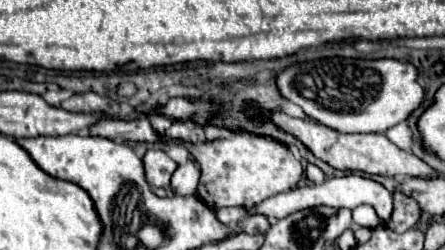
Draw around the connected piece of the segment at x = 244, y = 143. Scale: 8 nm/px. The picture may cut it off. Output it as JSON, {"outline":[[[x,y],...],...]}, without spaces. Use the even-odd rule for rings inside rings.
{"outline":[[[236,133],[230,139],[206,141],[200,145],[184,145],[202,169],[198,195],[212,209],[220,207],[246,207],[264,201],[276,193],[294,189],[302,177],[302,165],[292,151],[268,137],[250,137]]]}

